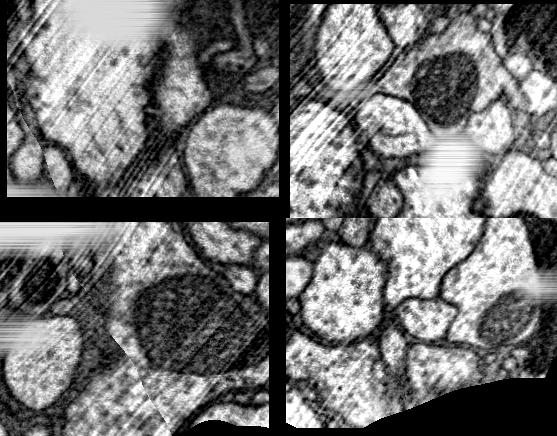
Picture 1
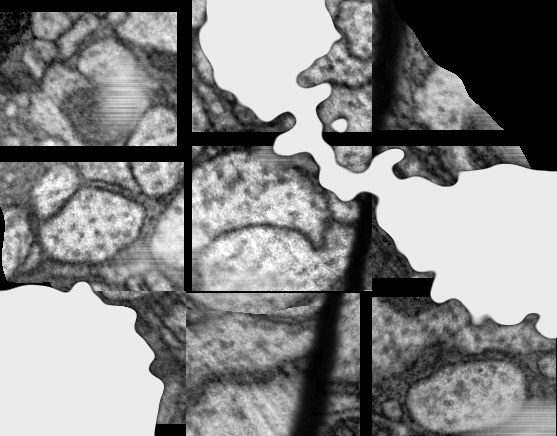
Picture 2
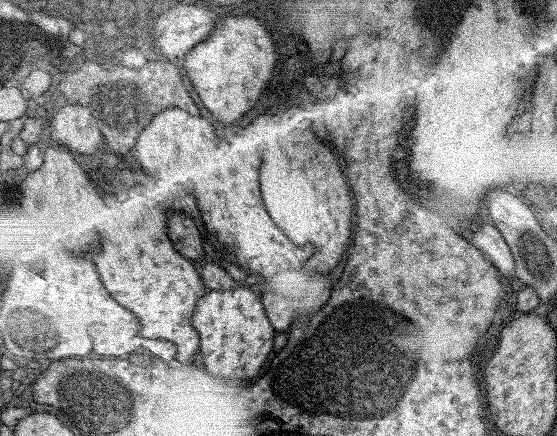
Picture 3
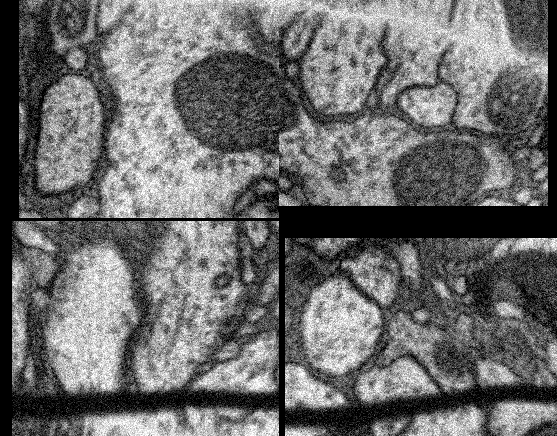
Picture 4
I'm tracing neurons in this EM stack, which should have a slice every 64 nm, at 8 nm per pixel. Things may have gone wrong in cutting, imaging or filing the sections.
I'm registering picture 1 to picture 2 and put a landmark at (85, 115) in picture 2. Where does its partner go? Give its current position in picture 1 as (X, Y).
(449, 77)

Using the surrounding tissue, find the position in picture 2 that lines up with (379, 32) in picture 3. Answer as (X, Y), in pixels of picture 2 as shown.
(169, 338)

